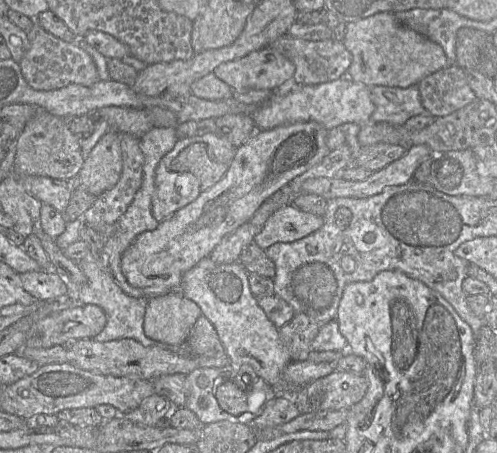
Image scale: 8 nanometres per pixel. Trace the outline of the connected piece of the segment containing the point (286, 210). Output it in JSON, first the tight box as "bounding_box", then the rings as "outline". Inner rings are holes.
{"bounding_box":[253,204,323,251],"outline":[[[289,204],[278,209],[267,219],[253,242],[265,251],[275,243],[300,240],[317,231],[323,223],[322,216],[302,212]]]}

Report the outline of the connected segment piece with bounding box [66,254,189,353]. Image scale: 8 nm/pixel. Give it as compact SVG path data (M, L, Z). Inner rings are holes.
M90 256L77 262L79 268L87 277L87 283L83 286L68 285L68 295L77 304L93 304L97 305L104 311L106 315L106 325L103 330L97 334L93 340L97 342L107 342L119 340L123 338L134 339L143 346L156 346L175 353L189 353L184 346L172 346L165 343L148 338L143 330L144 316L146 311L147 299L133 298L126 295L120 287L115 283L111 274L105 269L100 260Z

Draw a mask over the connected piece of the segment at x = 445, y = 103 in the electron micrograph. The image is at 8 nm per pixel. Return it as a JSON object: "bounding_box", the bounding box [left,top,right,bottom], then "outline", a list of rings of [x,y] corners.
{"bounding_box":[417,65,478,119],"outline":[[[457,65],[448,66],[425,77],[417,86],[422,105],[434,119],[447,116],[478,99],[468,84],[464,70]]]}

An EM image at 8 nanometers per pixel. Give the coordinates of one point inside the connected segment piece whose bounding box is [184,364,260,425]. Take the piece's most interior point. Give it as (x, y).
(201, 383)

